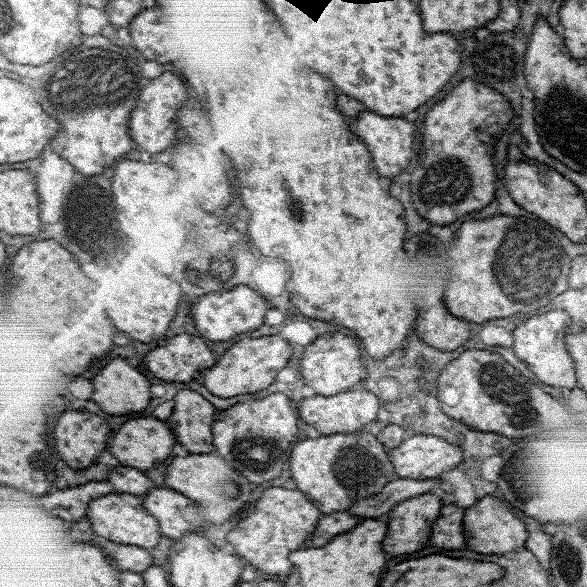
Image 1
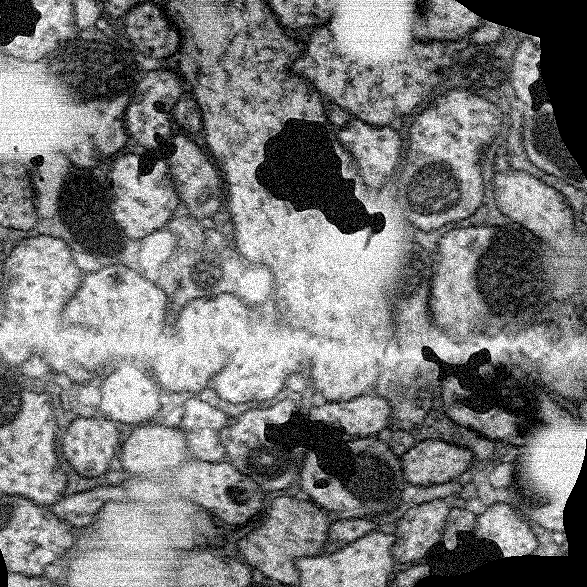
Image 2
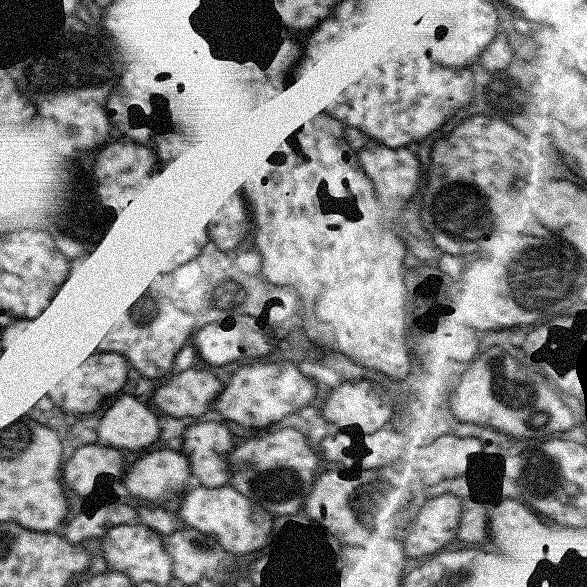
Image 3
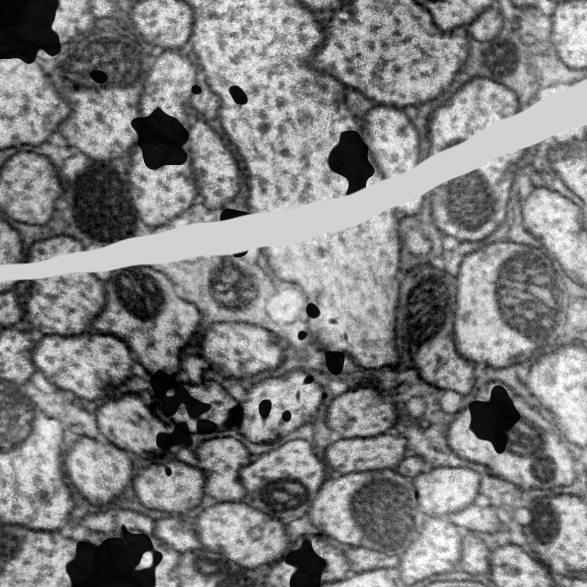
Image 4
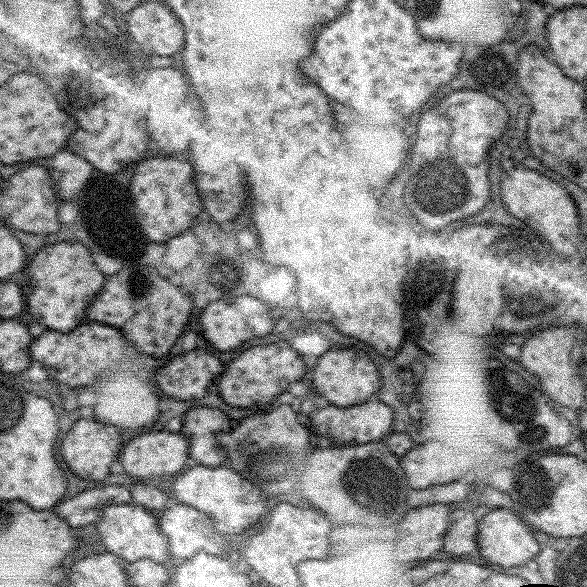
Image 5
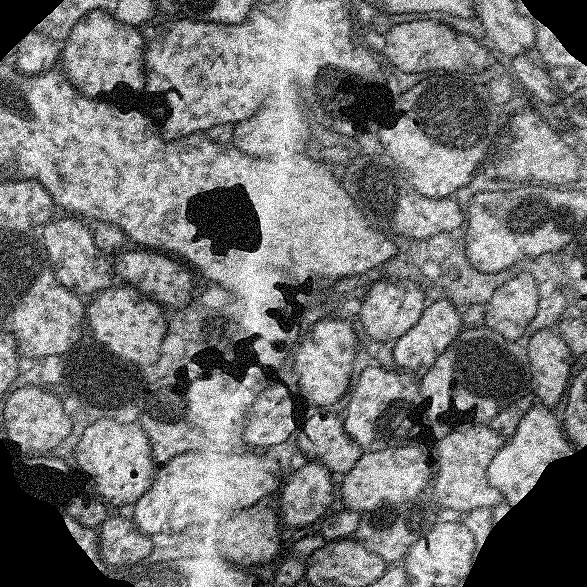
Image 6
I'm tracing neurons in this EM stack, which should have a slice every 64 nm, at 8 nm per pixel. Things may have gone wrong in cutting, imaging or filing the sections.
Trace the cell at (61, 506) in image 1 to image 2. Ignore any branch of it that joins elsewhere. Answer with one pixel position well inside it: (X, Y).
(79, 510)

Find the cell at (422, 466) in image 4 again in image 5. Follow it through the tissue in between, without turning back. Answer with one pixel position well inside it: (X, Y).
(400, 444)

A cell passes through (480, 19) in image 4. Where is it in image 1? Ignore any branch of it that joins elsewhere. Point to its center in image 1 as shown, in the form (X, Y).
(509, 18)

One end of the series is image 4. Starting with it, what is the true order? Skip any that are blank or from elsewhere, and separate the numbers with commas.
4, 6, 3, 5, 2, 1

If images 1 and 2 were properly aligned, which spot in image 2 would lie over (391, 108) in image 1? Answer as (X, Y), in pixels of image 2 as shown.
(375, 115)

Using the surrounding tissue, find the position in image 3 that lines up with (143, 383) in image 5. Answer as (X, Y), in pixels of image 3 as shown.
(141, 403)

